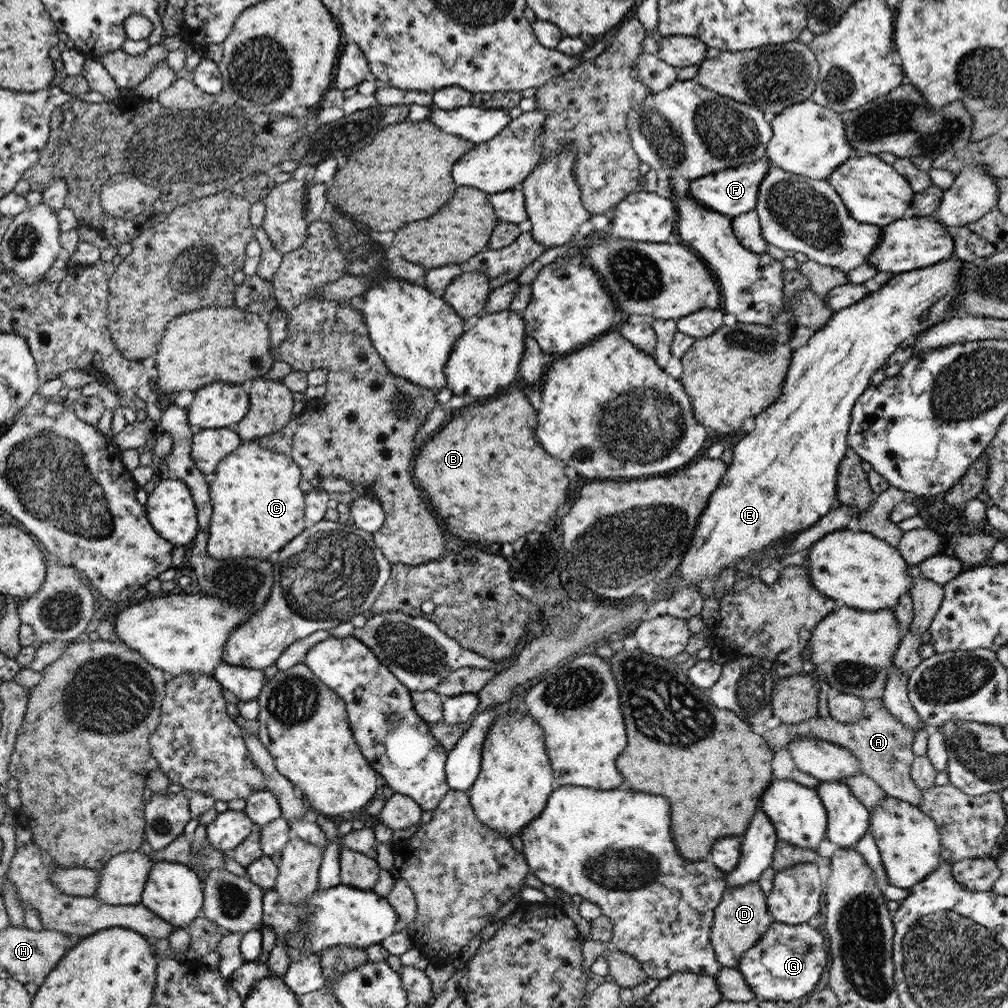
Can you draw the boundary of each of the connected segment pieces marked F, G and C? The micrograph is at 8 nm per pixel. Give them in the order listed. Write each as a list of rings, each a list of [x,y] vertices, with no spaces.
[[[765,154],[756,162],[749,162],[736,168],[730,167],[726,170],[691,180],[687,188],[687,194],[691,194],[691,198],[695,202],[714,212],[719,212],[730,219],[736,218],[740,214],[755,210],[758,202],[759,184],[763,181],[764,175],[772,165],[769,156]]]
[[[773,921],[760,940],[743,954],[737,969],[760,1000],[803,1001],[818,984],[830,959],[829,941],[816,927],[808,923],[790,926]]]
[[[257,440],[248,445],[241,444],[230,453],[214,472],[216,480],[211,486],[215,517],[207,542],[208,553],[214,558],[242,558],[248,556],[267,561],[272,552],[282,552],[286,544],[294,540],[304,530],[304,490],[301,487],[302,471],[298,463],[286,454],[268,450]]]

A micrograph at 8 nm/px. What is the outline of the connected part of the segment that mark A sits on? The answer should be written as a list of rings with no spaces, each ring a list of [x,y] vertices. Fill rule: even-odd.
[[[862,698],[862,700],[865,704],[865,708],[863,708],[865,712],[863,712],[861,720],[857,720],[857,722],[847,724],[847,722],[838,722],[831,716],[823,719],[816,715],[814,718],[795,725],[782,723],[776,728],[765,731],[762,736],[774,753],[780,752],[797,736],[819,738],[843,746],[858,757],[860,773],[872,778],[888,794],[888,797],[896,798],[919,808],[922,803],[922,791],[918,789],[911,778],[911,765],[915,759],[915,755],[912,753],[912,742],[914,742],[916,732],[904,728],[904,725],[887,711],[882,698]]]

